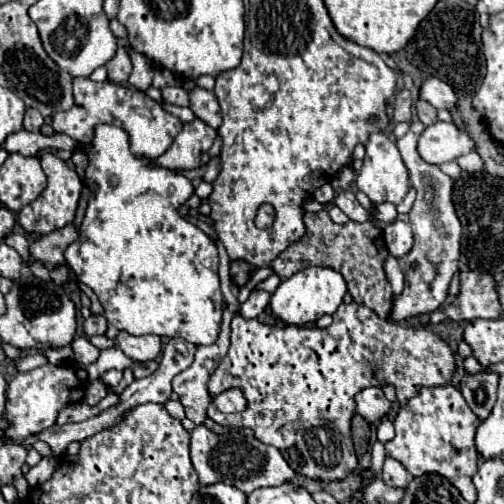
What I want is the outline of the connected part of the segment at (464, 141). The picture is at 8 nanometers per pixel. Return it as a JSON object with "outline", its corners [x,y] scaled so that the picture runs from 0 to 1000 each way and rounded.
{"outline":[[[863,242],[847,250],[835,262],[827,286],[831,310],[851,325],[891,321],[935,298],[942,298],[938,278],[923,262],[907,258],[903,246],[887,246],[887,242]]]}

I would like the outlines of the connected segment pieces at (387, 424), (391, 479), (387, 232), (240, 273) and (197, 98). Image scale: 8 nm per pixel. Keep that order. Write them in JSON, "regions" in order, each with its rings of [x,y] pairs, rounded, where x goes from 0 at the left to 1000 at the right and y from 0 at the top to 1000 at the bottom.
{"regions":[[[[760,833],[756,841],[752,841],[752,849],[748,849],[748,873],[752,877],[772,877],[772,873],[780,873],[784,869],[784,853],[780,853],[780,841],[776,841],[776,833]]],[[[776,905],[764,909],[756,948],[764,952],[764,960],[772,960],[772,964],[796,964],[796,968],[804,968],[808,956],[812,956],[812,940],[808,940],[808,933],[800,929],[800,921],[792,921],[792,917],[788,917],[784,909],[776,909]]],[[[784,437],[764,448],[760,472],[776,508],[800,508],[819,492],[819,460],[815,444],[800,437]]],[[[458,520],[458,548],[462,548],[462,563],[478,571],[498,552],[498,528],[486,520]]],[[[387,171],[375,183],[375,194],[379,194],[375,214],[387,222],[387,230],[431,258],[435,246],[438,246],[438,214],[435,214],[435,202],[431,202],[427,187],[407,179],[407,175]]]]}

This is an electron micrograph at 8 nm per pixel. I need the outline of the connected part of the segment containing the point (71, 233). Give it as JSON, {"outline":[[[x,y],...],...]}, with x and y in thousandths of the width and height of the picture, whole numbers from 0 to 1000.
{"outline":[[[133,448],[133,452],[121,452],[117,460],[101,460],[93,468],[81,468],[77,476],[69,476],[62,484],[62,512],[65,516],[77,516],[85,520],[93,532],[109,532],[117,524],[125,524],[125,496],[149,480],[157,472],[149,448]]]}

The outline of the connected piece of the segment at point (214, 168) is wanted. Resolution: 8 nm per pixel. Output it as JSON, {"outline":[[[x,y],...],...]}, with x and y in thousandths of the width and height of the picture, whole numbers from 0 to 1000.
{"outline":[[[419,313],[419,321],[411,325],[411,329],[399,329],[395,337],[379,337],[379,341],[359,341],[359,345],[367,345],[371,353],[403,353],[407,361],[423,361],[427,353],[431,353],[431,345],[435,345],[435,333],[438,333],[438,321],[435,321],[435,313]]]}

